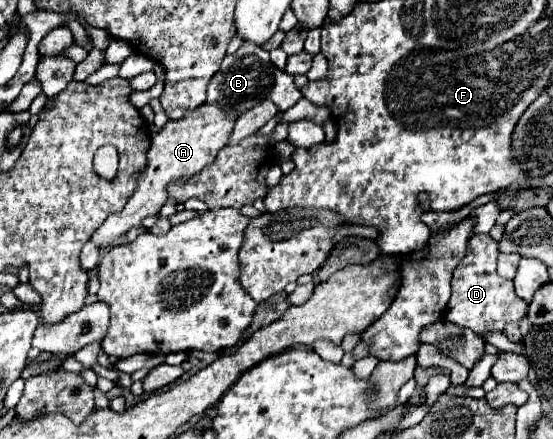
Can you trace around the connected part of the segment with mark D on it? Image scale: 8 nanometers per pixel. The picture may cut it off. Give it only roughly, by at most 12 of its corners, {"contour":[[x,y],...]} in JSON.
{"contour":[[475,234],[451,280],[445,318],[479,336],[527,304],[497,274],[497,242]]}

